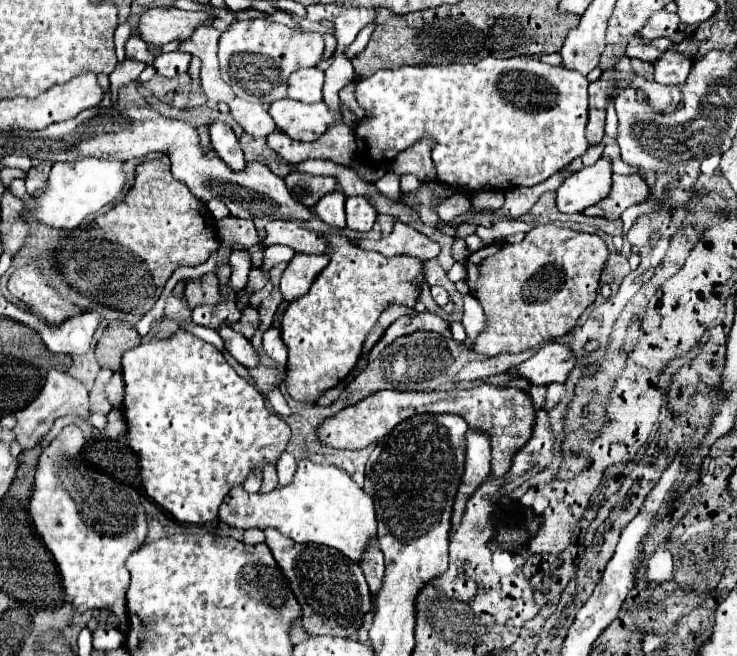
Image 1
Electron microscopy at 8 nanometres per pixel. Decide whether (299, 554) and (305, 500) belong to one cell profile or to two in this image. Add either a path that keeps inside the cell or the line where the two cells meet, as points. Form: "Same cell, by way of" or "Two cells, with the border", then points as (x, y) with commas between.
Two cells, with the border (264, 530), (268, 527), (274, 527), (274, 529), (278, 529), (278, 531), (281, 531), (286, 537), (290, 537), (296, 543), (327, 545), (348, 557)

